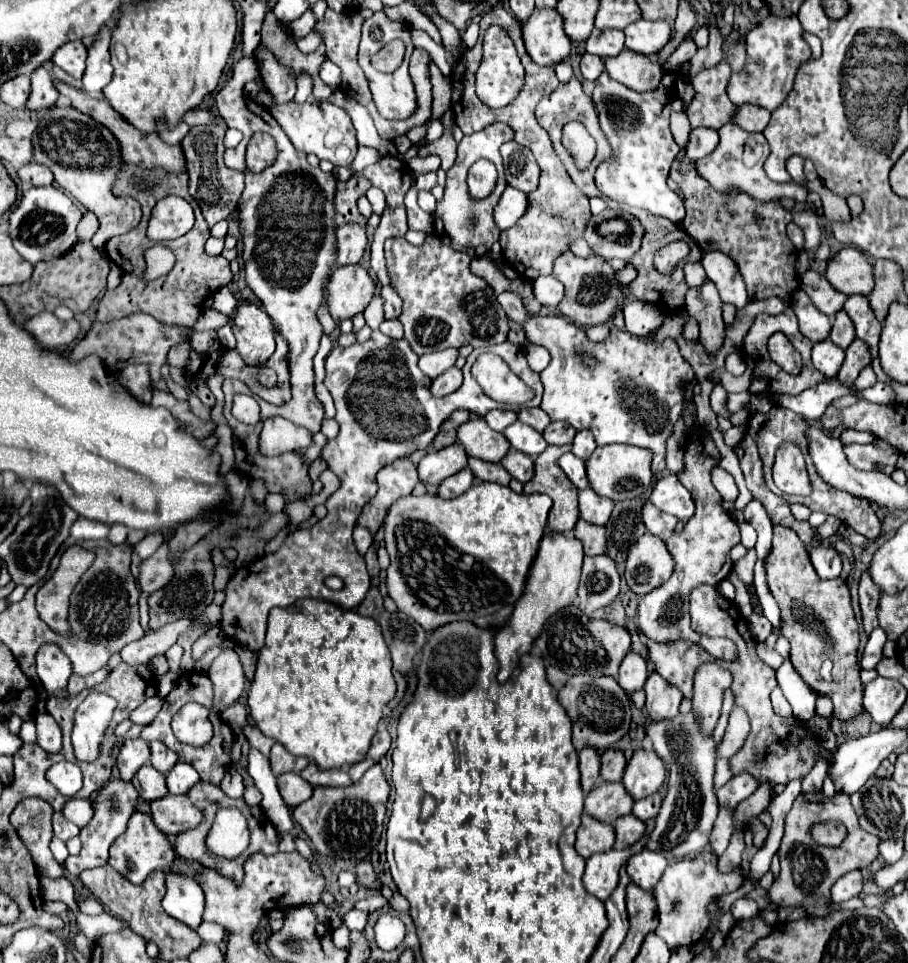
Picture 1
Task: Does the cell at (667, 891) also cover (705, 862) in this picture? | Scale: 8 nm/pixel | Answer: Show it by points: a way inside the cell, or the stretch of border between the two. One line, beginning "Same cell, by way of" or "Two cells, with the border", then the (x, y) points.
Same cell, by way of (682, 871)

